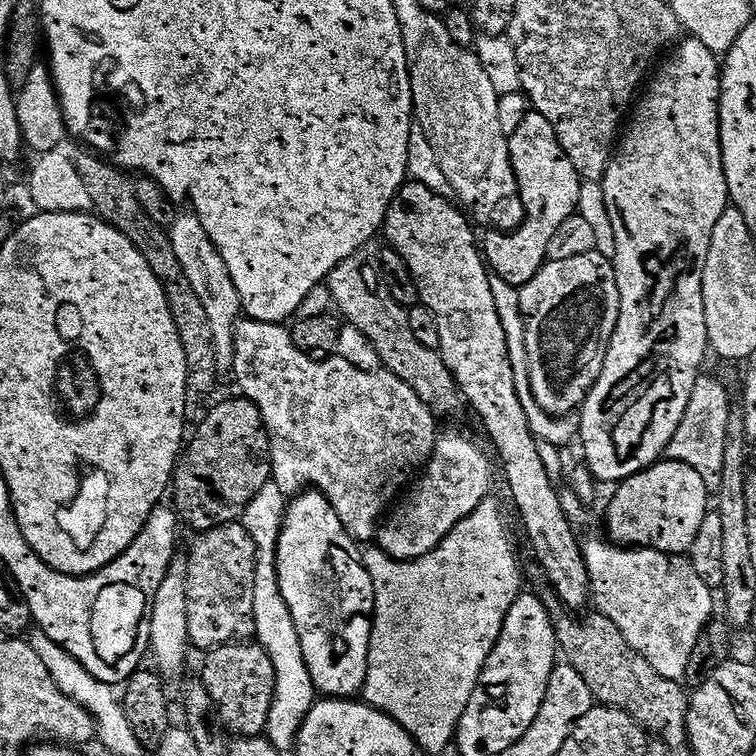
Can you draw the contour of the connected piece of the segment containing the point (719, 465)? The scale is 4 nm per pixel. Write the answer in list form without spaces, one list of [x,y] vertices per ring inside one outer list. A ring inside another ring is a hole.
[[[700,372],[695,380],[692,396],[688,398],[681,424],[679,424],[677,432],[674,433],[665,451],[665,457],[669,461],[690,465],[703,478],[703,485],[706,486],[706,492],[709,496],[709,510],[720,509],[719,494],[722,488],[725,436],[728,433],[728,422],[731,415],[732,409],[730,409],[728,392],[723,384],[706,372]],[[682,434],[686,434],[686,442],[682,440]],[[692,456],[694,456],[694,460],[690,460]],[[700,460],[702,460],[702,466],[700,466]]]

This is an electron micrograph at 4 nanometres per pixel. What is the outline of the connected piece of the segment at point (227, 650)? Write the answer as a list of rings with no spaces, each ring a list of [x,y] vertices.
[[[229,642],[211,649],[204,660],[204,681],[202,687],[210,701],[211,707],[220,711],[220,720],[233,732],[233,737],[249,738],[263,737],[268,727],[268,715],[272,709],[272,696],[276,693],[276,675],[272,659],[263,647],[256,642],[251,644],[236,644]]]

